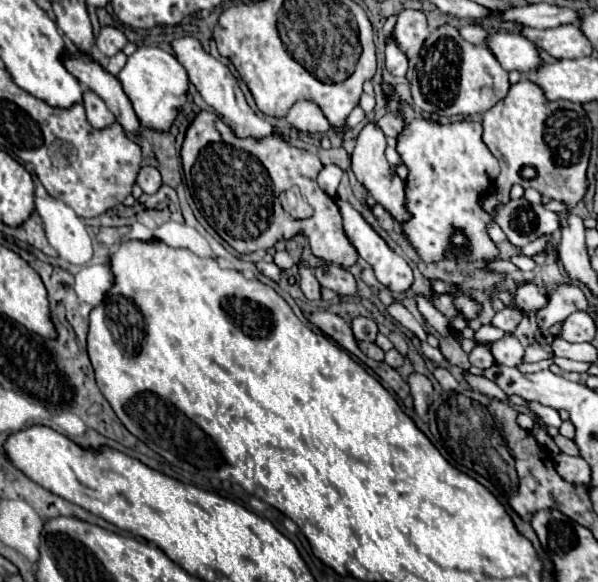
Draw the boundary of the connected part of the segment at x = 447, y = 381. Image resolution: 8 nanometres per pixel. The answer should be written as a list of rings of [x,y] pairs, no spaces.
[[[437,368],[433,374],[435,374],[435,378],[439,380],[439,384],[441,384],[443,390],[457,390],[457,388],[459,388],[459,382],[453,378],[453,374],[451,374],[449,370]]]

